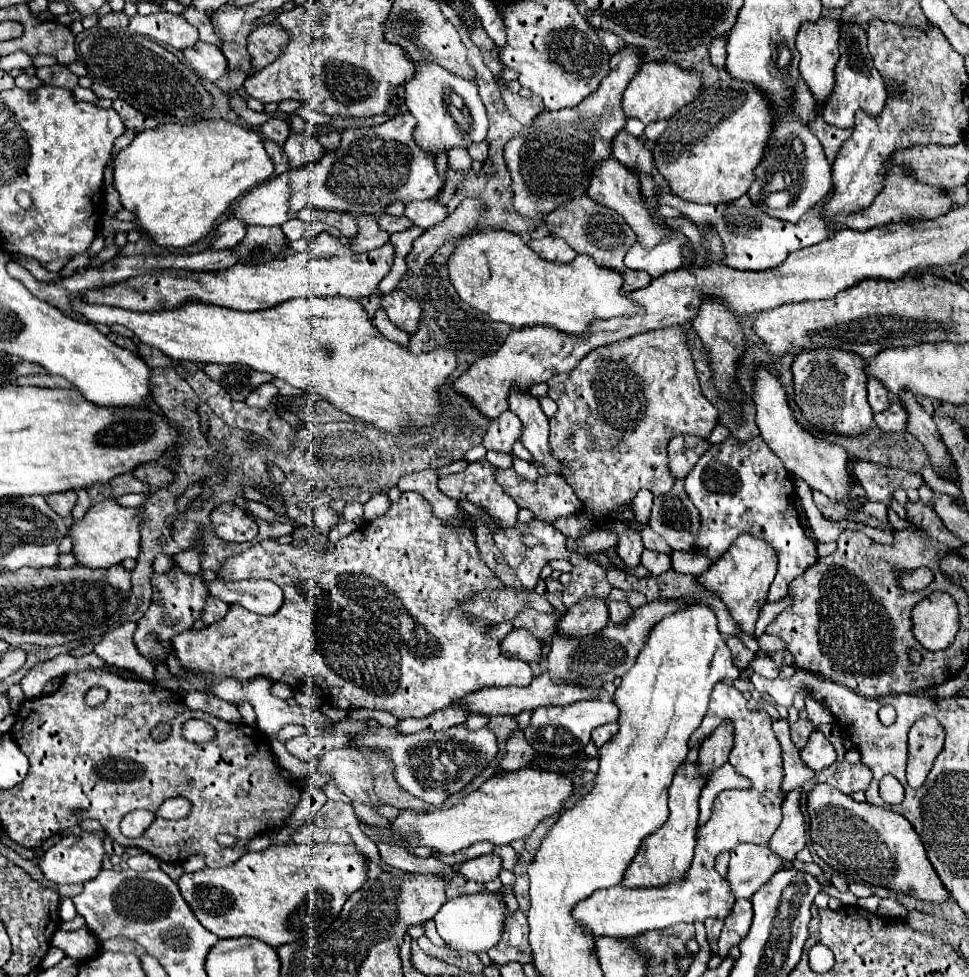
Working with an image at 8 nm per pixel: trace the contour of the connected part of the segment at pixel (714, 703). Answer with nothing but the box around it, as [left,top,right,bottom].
[574,682,784,938]

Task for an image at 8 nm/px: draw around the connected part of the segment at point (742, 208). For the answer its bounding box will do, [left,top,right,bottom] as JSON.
[680,196,832,270]

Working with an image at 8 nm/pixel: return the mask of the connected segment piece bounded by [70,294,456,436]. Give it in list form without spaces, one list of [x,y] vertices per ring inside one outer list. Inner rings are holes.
[[[70,294],[70,308],[82,314],[92,324],[122,324],[134,332],[134,336],[148,344],[150,348],[158,348],[172,360],[190,360],[196,364],[246,364],[258,372],[268,372],[274,378],[286,380],[288,384],[302,388],[330,402],[338,410],[356,416],[376,428],[382,428],[390,434],[408,434],[410,428],[432,426],[440,416],[440,398],[438,388],[456,368],[456,354],[444,346],[434,348],[426,354],[410,354],[406,346],[386,340],[376,332],[372,322],[368,320],[364,308],[356,300],[348,298],[296,298],[286,300],[280,306],[260,310],[260,312],[238,312],[214,304],[204,304],[198,300],[184,302],[172,310],[150,310],[150,312],[134,312],[118,306],[90,304],[84,300],[84,294]]]

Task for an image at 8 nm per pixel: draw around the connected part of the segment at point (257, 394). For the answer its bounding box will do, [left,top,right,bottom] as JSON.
[246,382,278,408]

